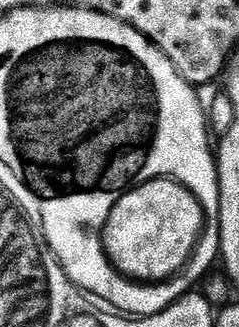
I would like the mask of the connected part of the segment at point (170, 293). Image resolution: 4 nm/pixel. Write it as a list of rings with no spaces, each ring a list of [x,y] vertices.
[[[156,173],[131,187],[127,195],[123,193],[109,205],[104,220],[95,226],[93,246],[103,267],[127,291],[144,291],[145,299],[151,303],[166,301],[173,305],[181,297],[194,292],[200,286],[197,284],[208,275],[209,268],[218,264],[219,245],[216,240],[207,242],[205,249],[193,249],[205,229],[205,217],[207,211],[191,187],[165,173]]]

